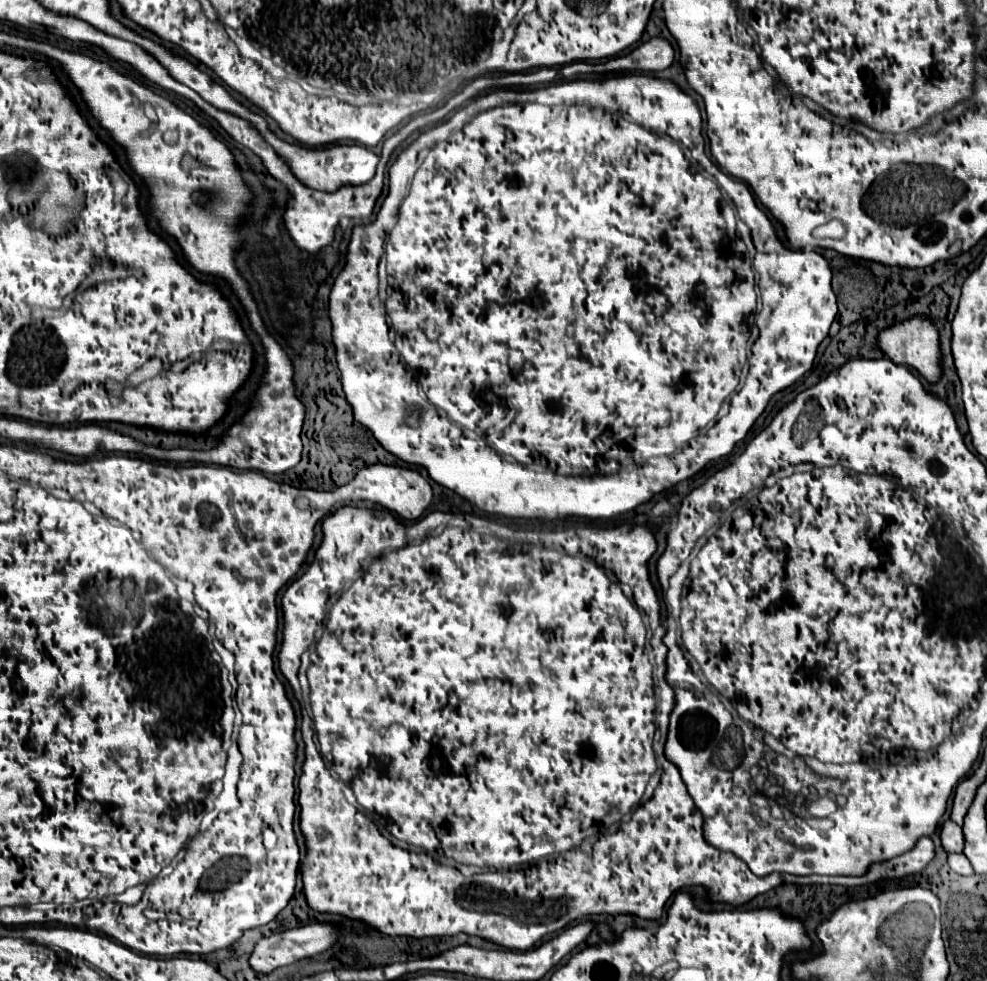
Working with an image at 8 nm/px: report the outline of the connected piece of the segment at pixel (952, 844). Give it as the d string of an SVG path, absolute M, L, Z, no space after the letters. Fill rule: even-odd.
M945 821L941 825L941 843L947 853L963 853L963 847L965 847L963 839L965 839L963 829L957 823Z

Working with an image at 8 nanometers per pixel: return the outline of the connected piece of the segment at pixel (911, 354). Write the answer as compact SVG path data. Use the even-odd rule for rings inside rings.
M913 317L913 319L907 319L903 323L897 323L885 331L881 331L879 347L893 363L915 367L929 383L935 383L939 379L939 373L941 373L941 369L939 369L939 359L941 359L939 333L929 319Z

